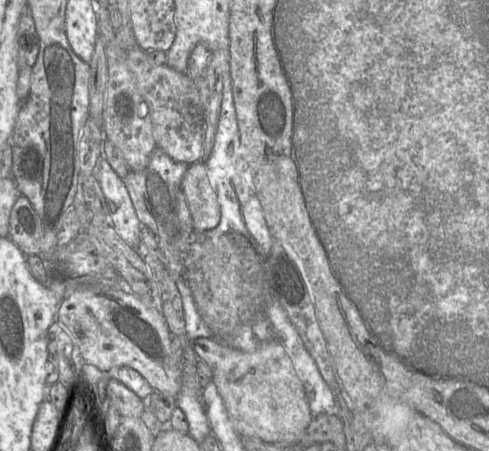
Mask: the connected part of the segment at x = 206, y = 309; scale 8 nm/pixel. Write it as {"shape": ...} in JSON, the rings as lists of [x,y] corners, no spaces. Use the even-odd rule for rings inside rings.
{"shape":[[[230,71],[223,78],[221,106],[213,149],[204,163],[207,176],[216,190],[221,210],[220,222],[215,228],[207,231],[194,229],[185,232],[180,228],[177,217],[177,193],[181,189],[182,179],[190,164],[173,160],[157,147],[144,169],[129,171],[127,176],[121,179],[106,158],[101,156],[93,174],[100,183],[108,206],[110,225],[128,245],[136,249],[140,244],[142,225],[154,232],[158,239],[158,249],[169,264],[171,276],[180,292],[186,334],[192,342],[200,337],[213,338],[221,344],[249,352],[256,350],[261,344],[278,341],[290,357],[293,368],[303,384],[312,417],[319,414],[338,415],[336,399],[334,400],[330,387],[304,347],[299,333],[276,298],[268,280],[266,259],[272,247],[272,235],[255,192],[251,170],[242,155]]]}

